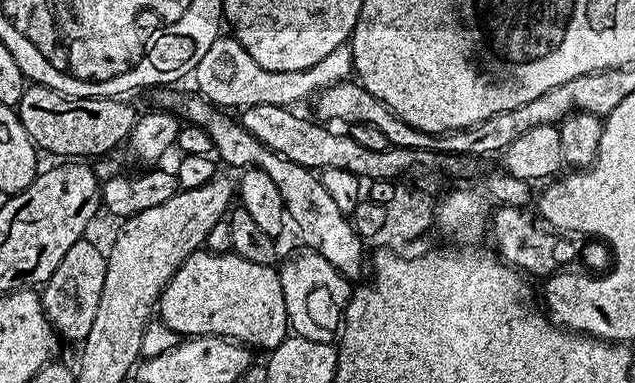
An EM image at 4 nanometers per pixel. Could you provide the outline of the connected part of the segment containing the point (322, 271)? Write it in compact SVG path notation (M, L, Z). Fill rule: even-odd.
M299 246L279 268L280 285L287 305L287 314L292 333L308 341L334 343L343 324L344 309L352 295L352 283L322 255L310 248Z

